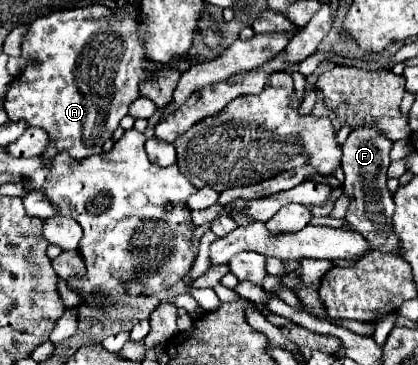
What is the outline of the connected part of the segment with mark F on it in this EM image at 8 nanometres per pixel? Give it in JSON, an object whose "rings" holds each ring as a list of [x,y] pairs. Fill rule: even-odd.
{"rings":[[[357,128],[349,134],[343,144],[343,172],[345,172],[345,192],[353,196],[353,202],[347,212],[347,222],[351,222],[355,232],[361,232],[369,242],[381,252],[397,252],[397,236],[393,236],[393,196],[387,190],[387,168],[389,168],[389,150],[393,142],[385,138],[377,128]]]}

